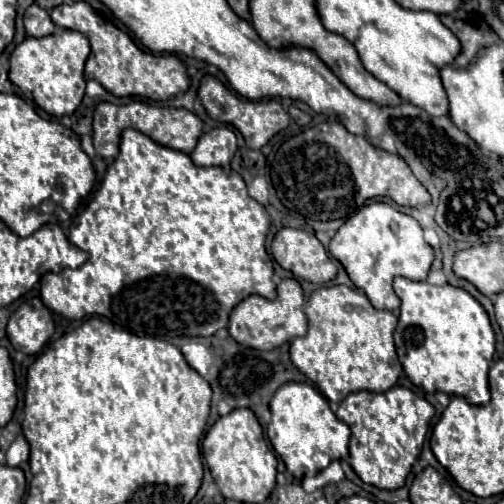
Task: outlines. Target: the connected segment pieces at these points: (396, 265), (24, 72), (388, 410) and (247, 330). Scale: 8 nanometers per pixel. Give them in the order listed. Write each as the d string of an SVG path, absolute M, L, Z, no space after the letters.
M371 202L353 214L333 236L329 252L347 270L353 284L367 294L377 310L397 310L399 298L393 292L393 278L405 276L409 280L425 280L435 260L433 248L423 240L419 222L385 202Z
M57 28L55 34L33 38L27 36L9 58L9 80L39 108L51 116L73 114L85 96L83 66L91 54L89 40L75 30Z
M393 386L387 392L373 394L373 392L355 392L349 394L339 410L337 418L343 420L351 428L351 466L355 474L377 488L397 490L405 484L407 474L411 472L413 462L421 454L421 446L425 442L431 418L435 408L425 400L413 394L409 388Z
M285 278L277 286L277 298L267 300L263 296L249 296L231 312L229 318L229 334L243 346L257 348L257 350L273 350L293 338L305 336L307 332L307 316L303 312L305 298L299 282L295 278Z

